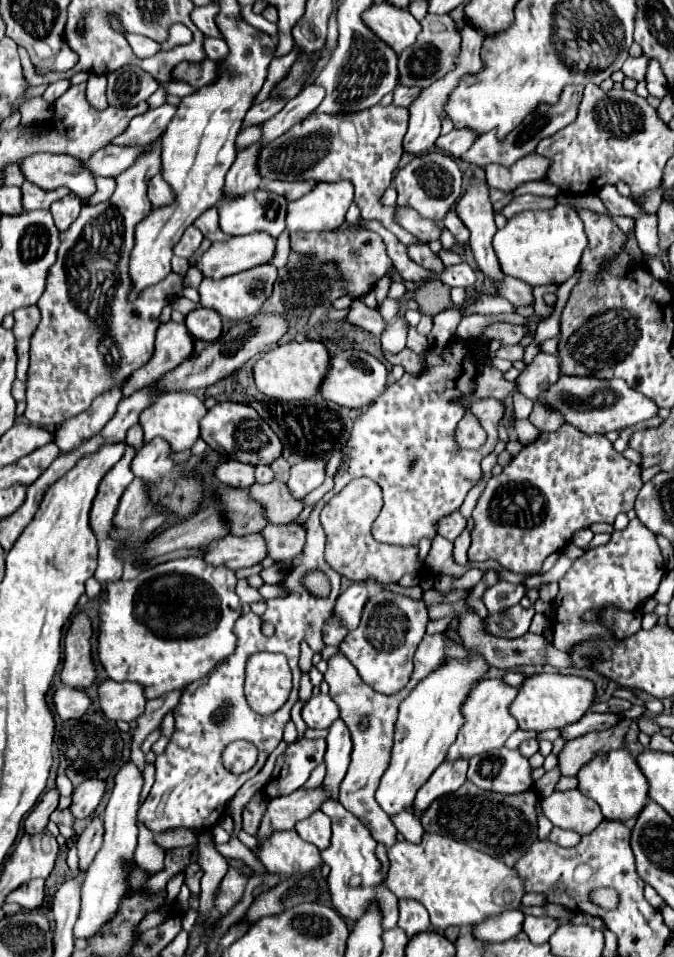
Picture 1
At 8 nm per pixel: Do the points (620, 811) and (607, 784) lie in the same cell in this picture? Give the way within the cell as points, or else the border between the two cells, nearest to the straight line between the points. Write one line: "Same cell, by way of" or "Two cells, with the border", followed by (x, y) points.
Same cell, by way of (605, 799)

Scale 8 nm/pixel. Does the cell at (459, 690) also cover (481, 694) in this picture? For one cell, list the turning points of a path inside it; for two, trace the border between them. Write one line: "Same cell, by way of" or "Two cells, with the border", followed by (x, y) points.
Two cells, with the border (460, 731), (465, 721), (464, 716), (461, 716), (461, 708), (464, 706), (465, 700), (470, 696), (471, 690), (482, 679)

